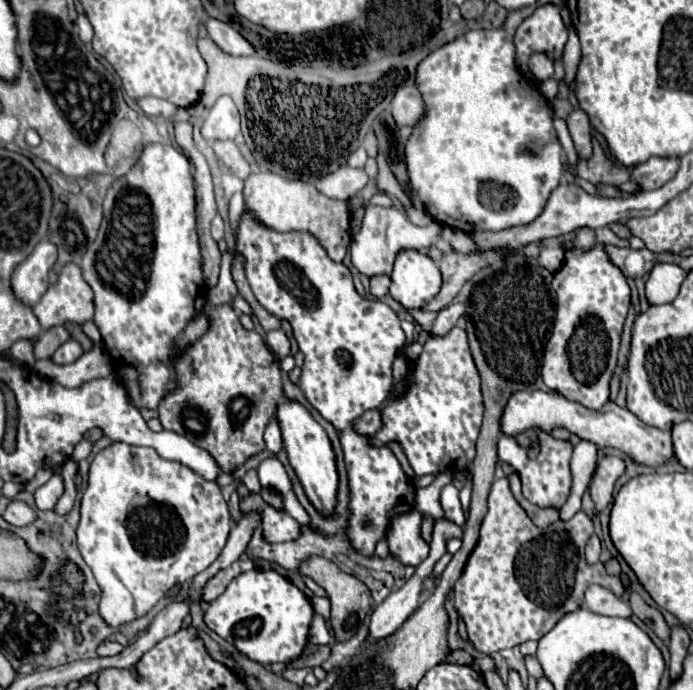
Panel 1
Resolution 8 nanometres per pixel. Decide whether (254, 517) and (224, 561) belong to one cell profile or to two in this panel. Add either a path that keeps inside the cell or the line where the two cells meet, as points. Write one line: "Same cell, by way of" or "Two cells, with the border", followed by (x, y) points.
Same cell, by way of (235, 538)

